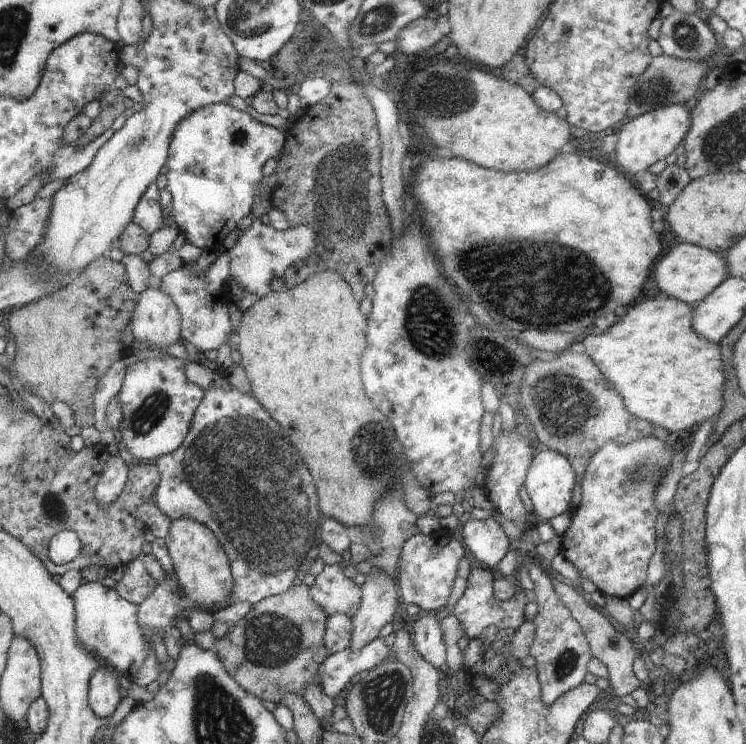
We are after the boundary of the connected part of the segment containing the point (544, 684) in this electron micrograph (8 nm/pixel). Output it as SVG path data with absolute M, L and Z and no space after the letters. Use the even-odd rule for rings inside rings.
M536 559L525 560L527 560L528 574L536 585L531 598L539 605L539 613L533 619L536 635L529 654L536 660L535 667L538 671L542 700L549 705L558 700L562 694L584 682L584 676L588 672L588 661L593 656L584 631L568 607L558 598L550 576L546 575Z

